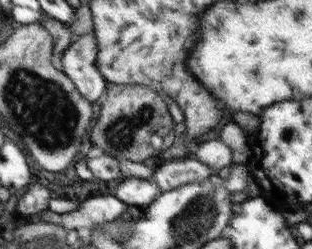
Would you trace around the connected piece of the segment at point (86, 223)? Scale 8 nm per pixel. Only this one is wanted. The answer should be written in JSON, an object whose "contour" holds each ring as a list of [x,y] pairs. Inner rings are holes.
{"contour":[[[114,195],[92,197],[80,202],[76,210],[61,214],[61,225],[67,230],[86,231],[90,225],[104,224],[117,219],[127,204],[119,201]]]}

